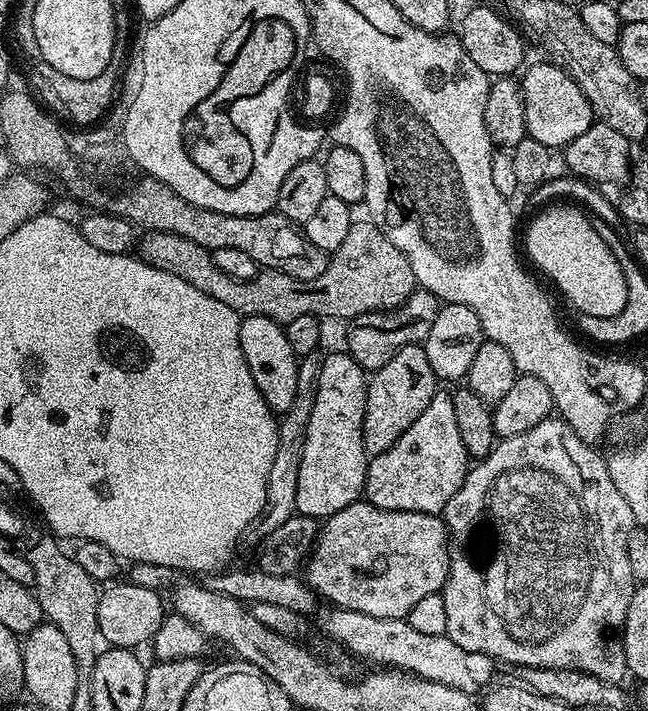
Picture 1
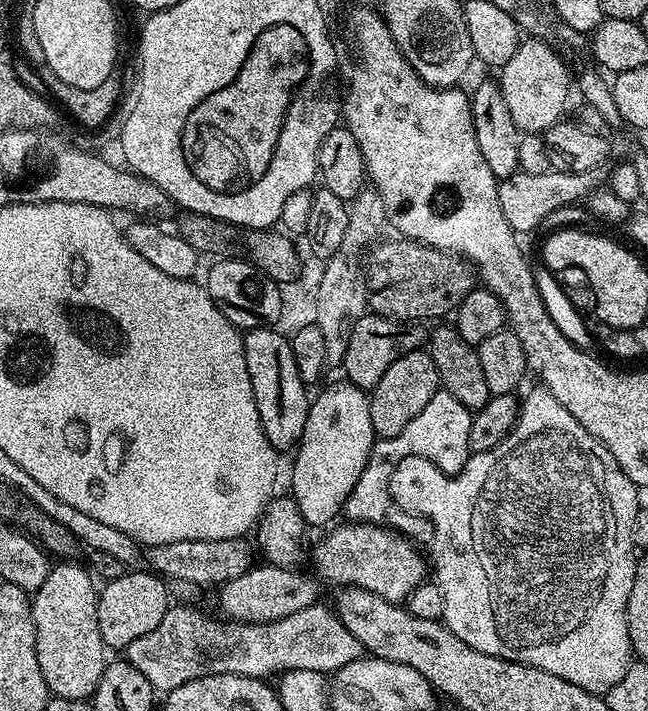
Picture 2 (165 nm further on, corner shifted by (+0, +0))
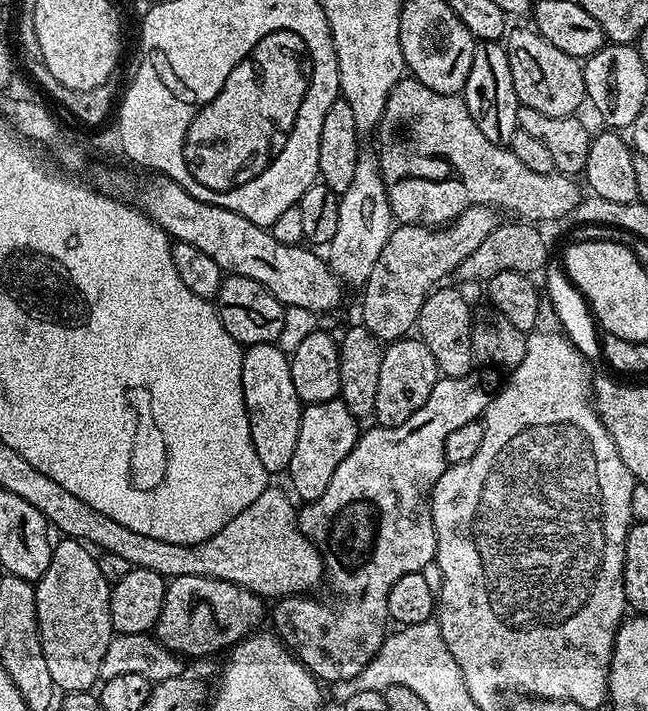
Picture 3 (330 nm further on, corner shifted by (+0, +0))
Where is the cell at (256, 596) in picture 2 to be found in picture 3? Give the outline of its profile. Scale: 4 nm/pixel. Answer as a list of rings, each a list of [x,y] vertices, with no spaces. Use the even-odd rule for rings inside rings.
[[[173,576],[167,581],[164,589],[164,601],[162,602],[162,614],[158,614],[158,622],[154,629],[154,635],[160,641],[160,645],[169,648],[171,652],[181,657],[208,656],[211,652],[220,652],[231,649],[232,645],[239,644],[246,636],[265,623],[265,601],[255,596],[250,590],[238,586],[234,582],[219,580],[213,576]]]

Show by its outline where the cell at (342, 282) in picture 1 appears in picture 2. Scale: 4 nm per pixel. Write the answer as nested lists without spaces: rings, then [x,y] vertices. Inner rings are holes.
[[[395,238],[385,244],[377,243],[371,249],[366,260],[368,278],[368,307],[377,316],[386,316],[397,322],[420,322],[416,320],[432,320],[435,316],[455,313],[457,306],[477,287],[478,277],[467,260],[441,248],[432,248],[428,244],[418,244],[414,240]]]

